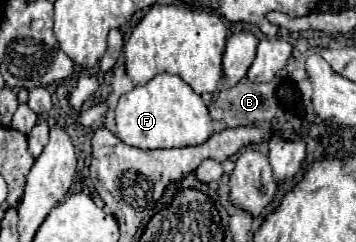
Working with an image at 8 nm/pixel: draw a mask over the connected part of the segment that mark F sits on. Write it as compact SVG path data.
M159 74L145 86L123 94L115 108L115 134L137 148L183 148L203 144L211 134L211 116L203 98L177 74Z

